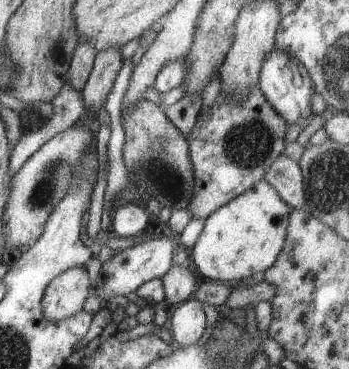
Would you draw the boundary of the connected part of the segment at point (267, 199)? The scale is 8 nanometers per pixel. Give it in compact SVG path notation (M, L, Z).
M261 180L205 220L204 228L191 250L195 269L204 279L224 283L248 282L252 275L270 270L286 245L292 211L280 195L265 180Z

